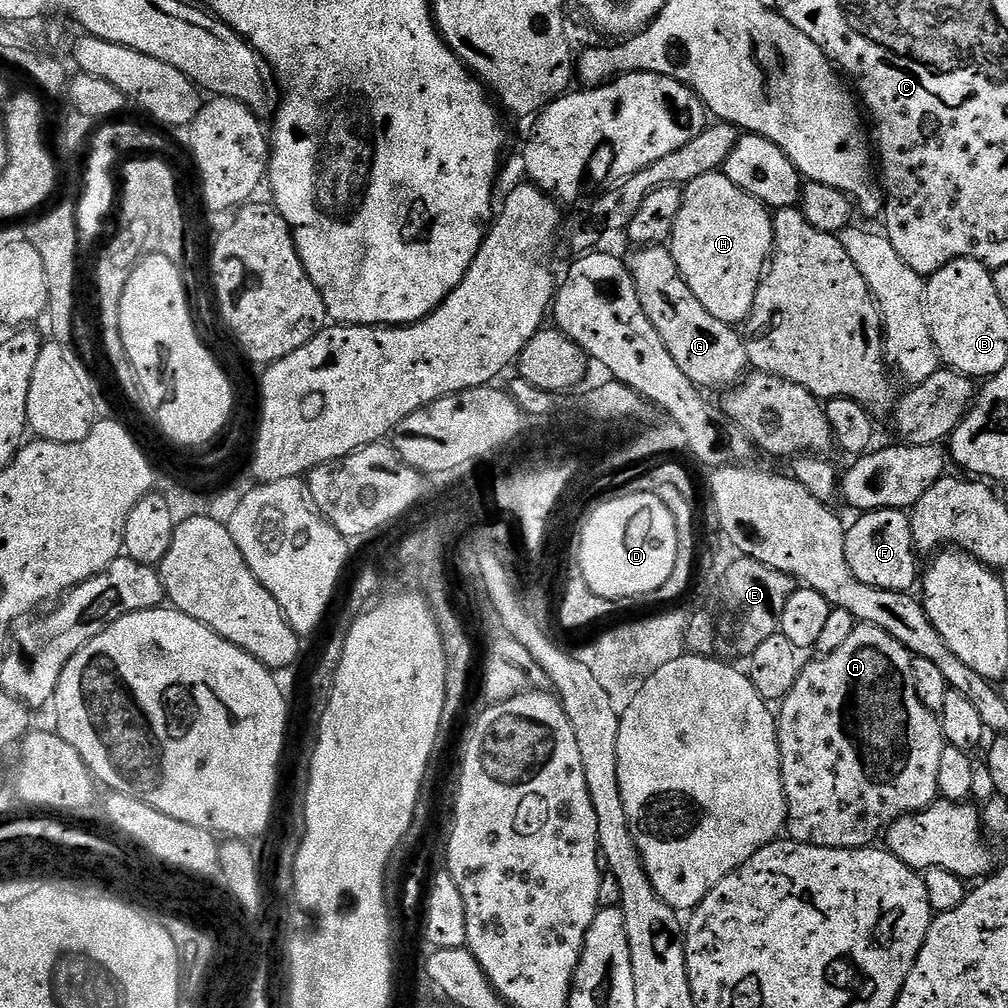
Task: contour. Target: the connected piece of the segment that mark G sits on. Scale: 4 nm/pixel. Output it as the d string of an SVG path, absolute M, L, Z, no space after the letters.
M640 246L635 251L636 253L632 257L627 257L627 269L632 274L642 310L645 311L650 326L654 326L654 330L662 338L666 350L670 352L670 358L674 358L674 366L678 366L678 370L682 370L682 374L686 374L686 378L691 384L701 390L709 390L708 388L727 390L733 387L750 368L741 333L735 327L723 324L718 318L714 318L706 310L706 306L702 306L694 298L694 294L686 286L686 282L680 277L672 253L667 247Z

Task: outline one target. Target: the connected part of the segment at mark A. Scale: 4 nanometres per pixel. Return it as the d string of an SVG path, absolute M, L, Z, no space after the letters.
M857 623L856 629L830 654L815 658L803 665L800 677L794 682L791 690L784 695L784 699L778 704L778 719L776 721L776 741L780 751L780 773L782 774L782 786L784 797L788 807L788 819L786 832L791 839L799 844L809 844L819 848L866 848L877 843L882 833L893 822L903 816L909 816L912 812L920 812L932 804L937 803L940 791L938 790L938 762L942 762L942 754L946 747L946 741L940 730L939 719L929 712L915 693L914 682L911 678L911 662L913 655L908 649L903 648L899 642L886 630L882 630L873 624Z

